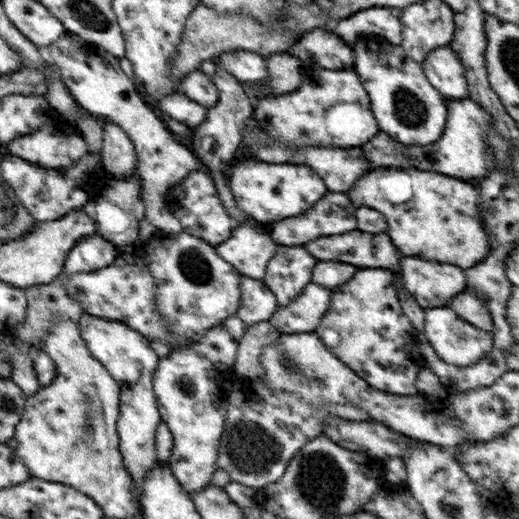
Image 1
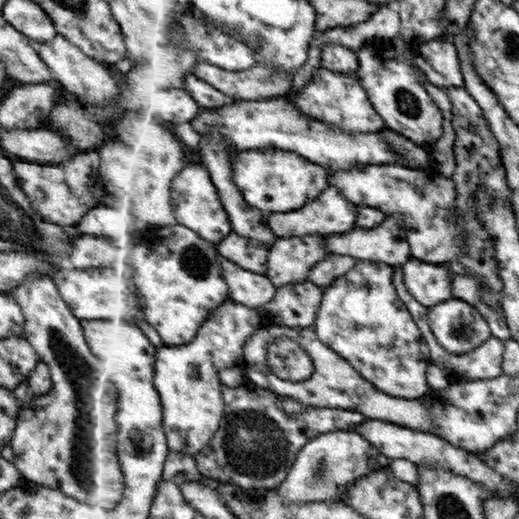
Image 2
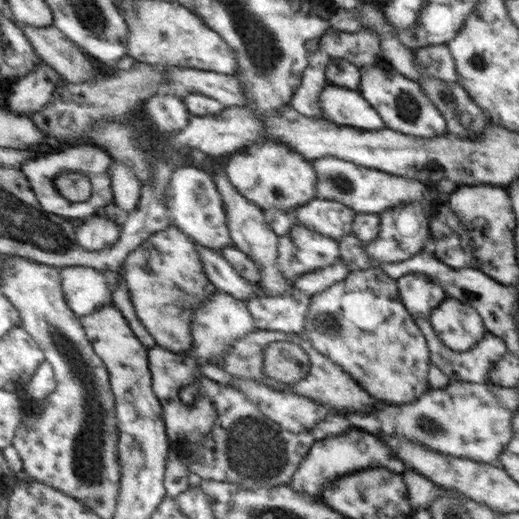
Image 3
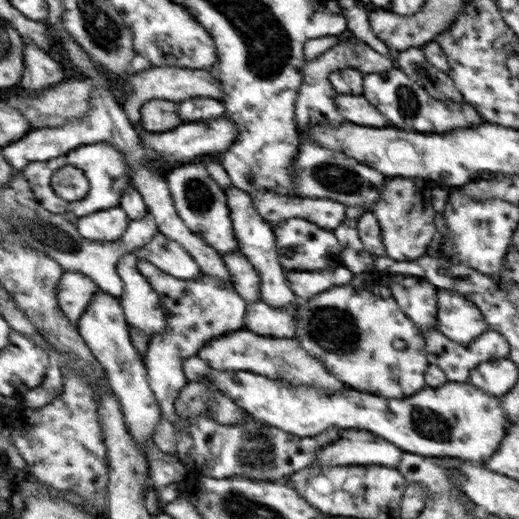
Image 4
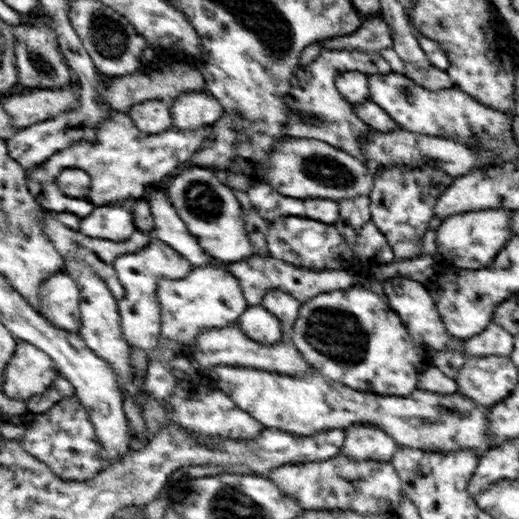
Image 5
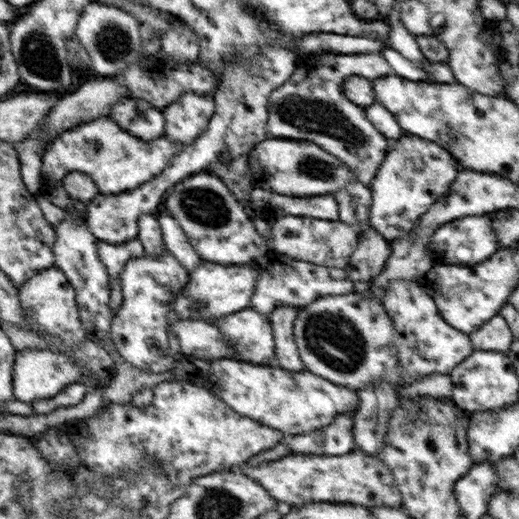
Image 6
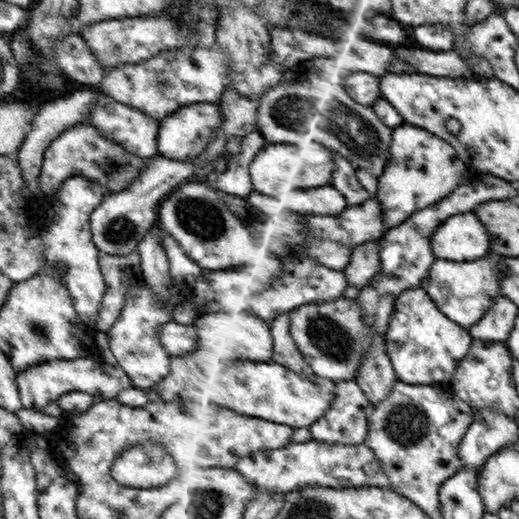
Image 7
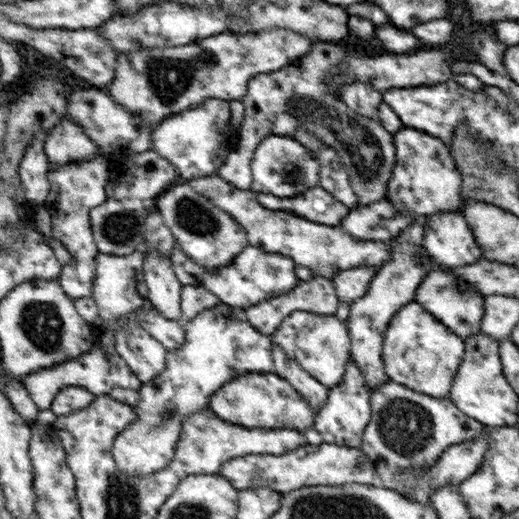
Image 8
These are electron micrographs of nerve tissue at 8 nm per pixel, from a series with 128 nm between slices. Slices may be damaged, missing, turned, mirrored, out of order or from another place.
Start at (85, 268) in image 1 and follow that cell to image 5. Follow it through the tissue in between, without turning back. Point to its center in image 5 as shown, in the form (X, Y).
(115, 223)

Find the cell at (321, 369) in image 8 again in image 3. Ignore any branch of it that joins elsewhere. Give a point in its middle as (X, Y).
(360, 324)

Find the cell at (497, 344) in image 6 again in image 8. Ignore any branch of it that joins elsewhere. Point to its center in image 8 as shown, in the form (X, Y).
(502, 313)

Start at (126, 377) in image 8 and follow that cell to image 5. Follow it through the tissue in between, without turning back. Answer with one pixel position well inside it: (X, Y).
(31, 373)

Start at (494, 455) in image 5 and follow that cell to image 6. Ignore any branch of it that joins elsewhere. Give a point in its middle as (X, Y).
(473, 491)

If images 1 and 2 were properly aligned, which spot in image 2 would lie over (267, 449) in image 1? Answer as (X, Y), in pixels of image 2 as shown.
(268, 445)

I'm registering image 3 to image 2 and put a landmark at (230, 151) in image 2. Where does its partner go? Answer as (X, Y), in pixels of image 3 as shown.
(229, 155)

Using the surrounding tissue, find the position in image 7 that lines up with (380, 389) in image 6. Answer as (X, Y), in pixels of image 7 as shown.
(382, 384)

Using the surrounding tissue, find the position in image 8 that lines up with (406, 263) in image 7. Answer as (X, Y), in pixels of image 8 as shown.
(404, 268)

